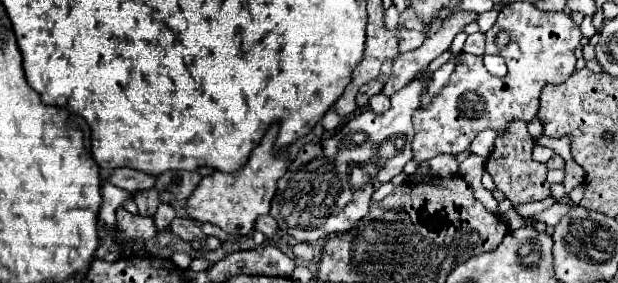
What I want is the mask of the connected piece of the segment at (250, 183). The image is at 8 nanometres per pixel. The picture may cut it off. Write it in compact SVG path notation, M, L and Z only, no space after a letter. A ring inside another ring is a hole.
M276 123L270 125L260 145L252 151L248 163L238 173L228 175L222 171L214 171L200 181L200 185L194 189L194 193L186 201L190 219L196 219L200 223L206 223L206 221L214 223L222 227L226 233L234 233L234 235L252 233L258 215L266 215L270 211L270 201L276 193L276 183L282 177L282 173L286 173L288 165L292 163L284 149L282 151L274 149L278 129L280 127Z

